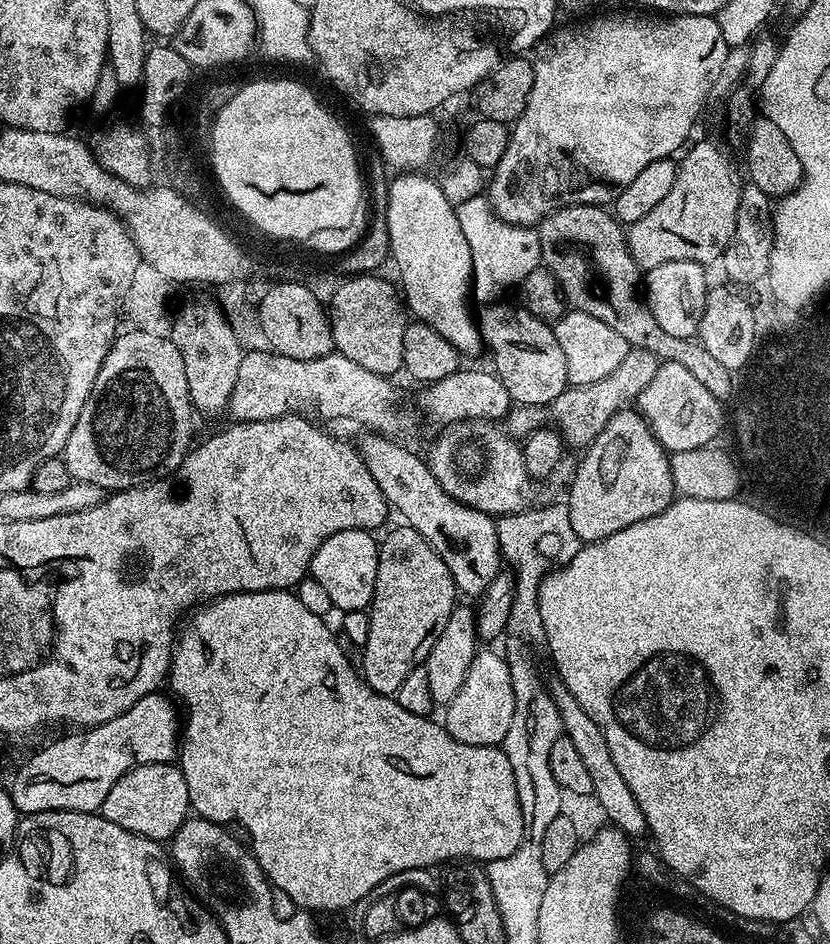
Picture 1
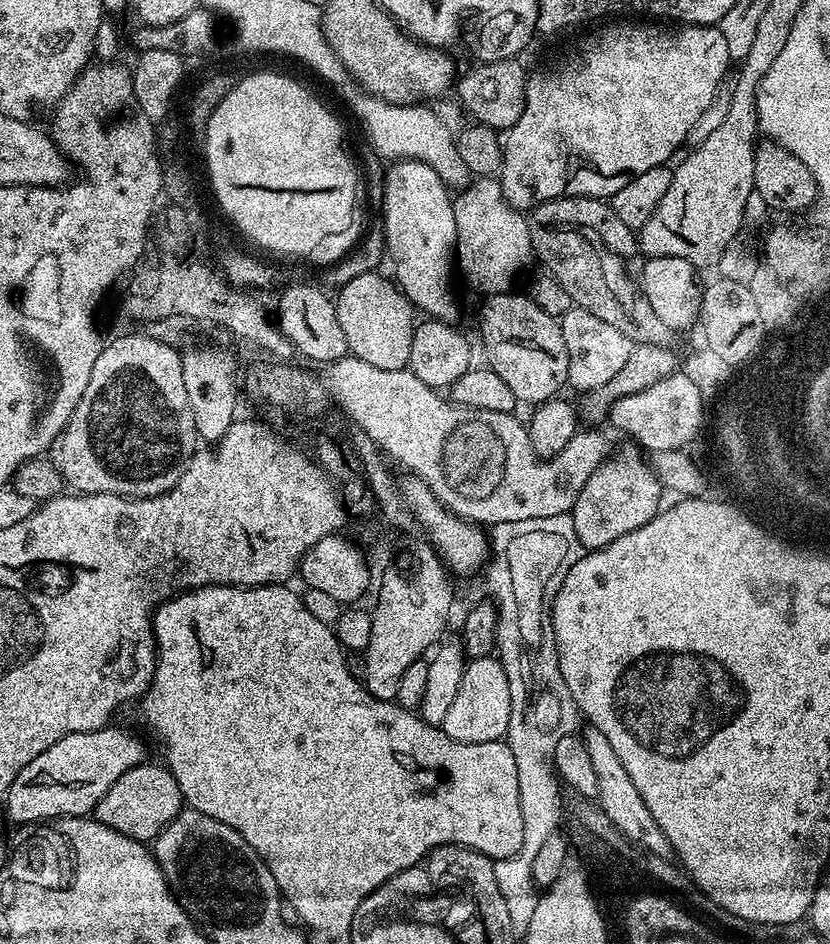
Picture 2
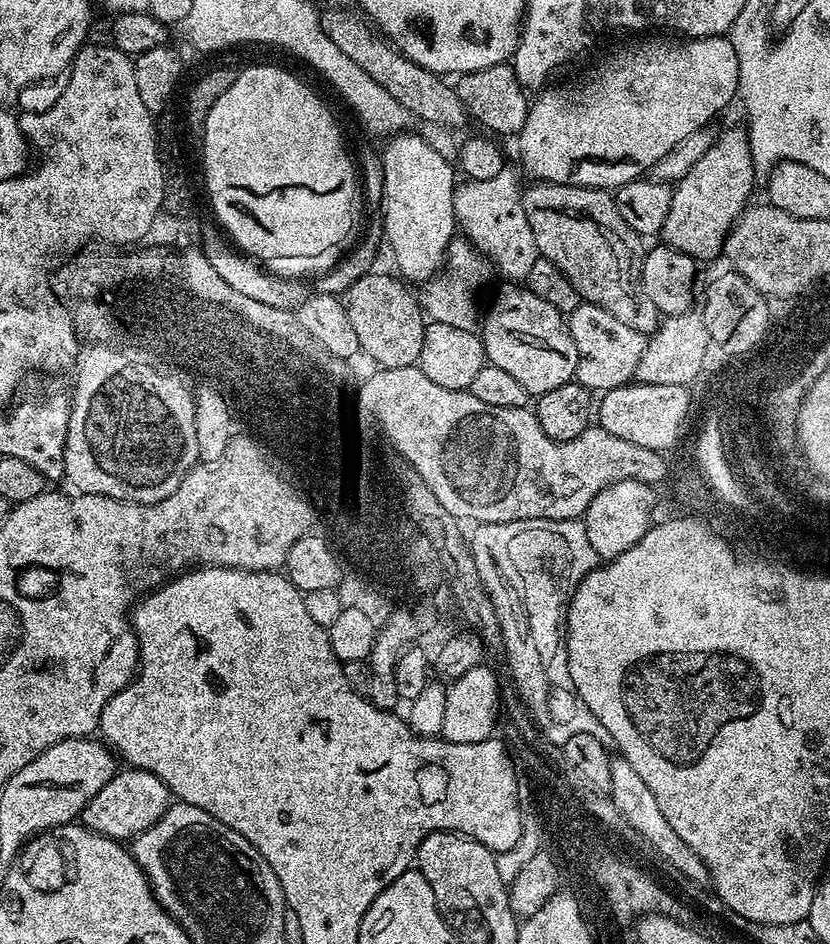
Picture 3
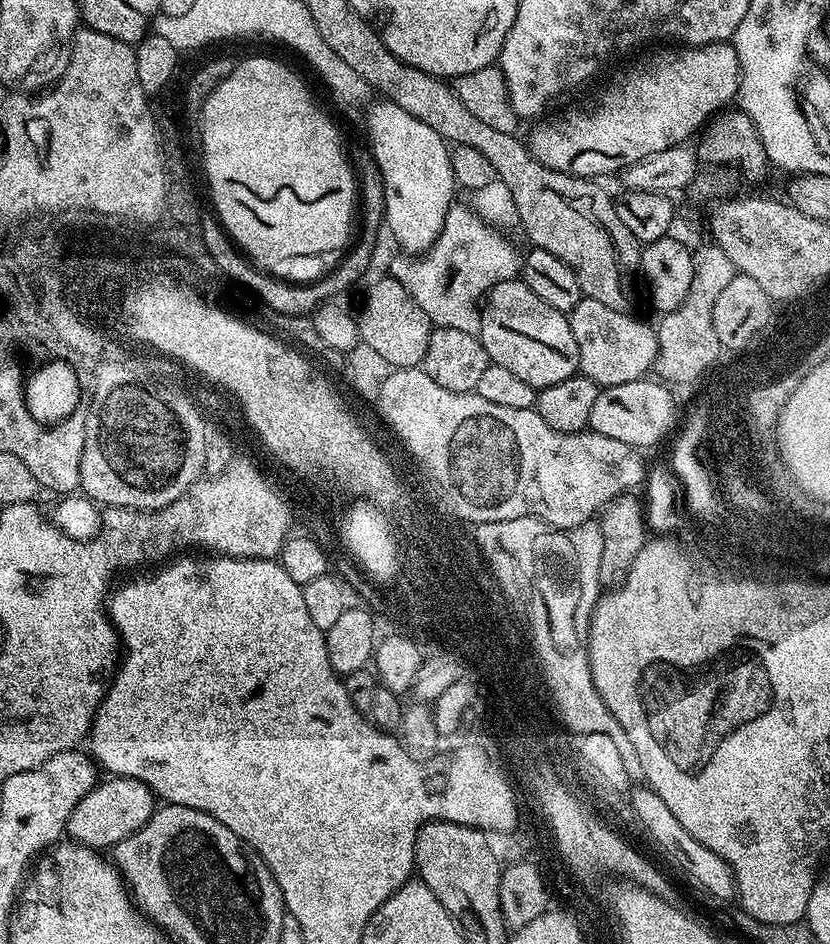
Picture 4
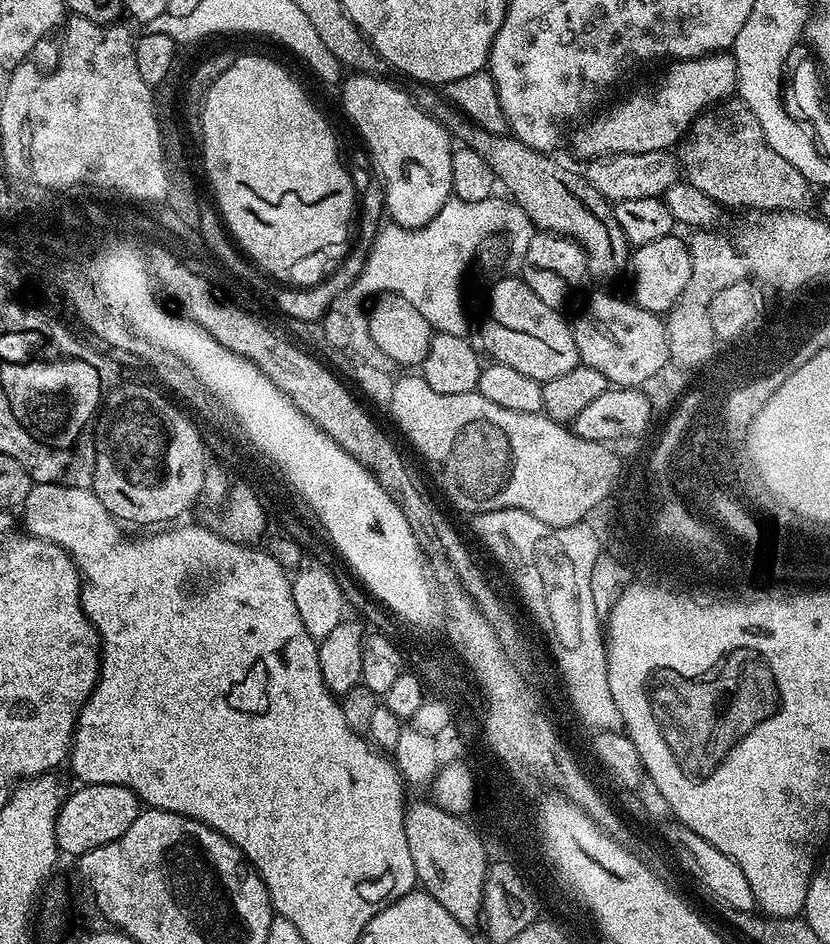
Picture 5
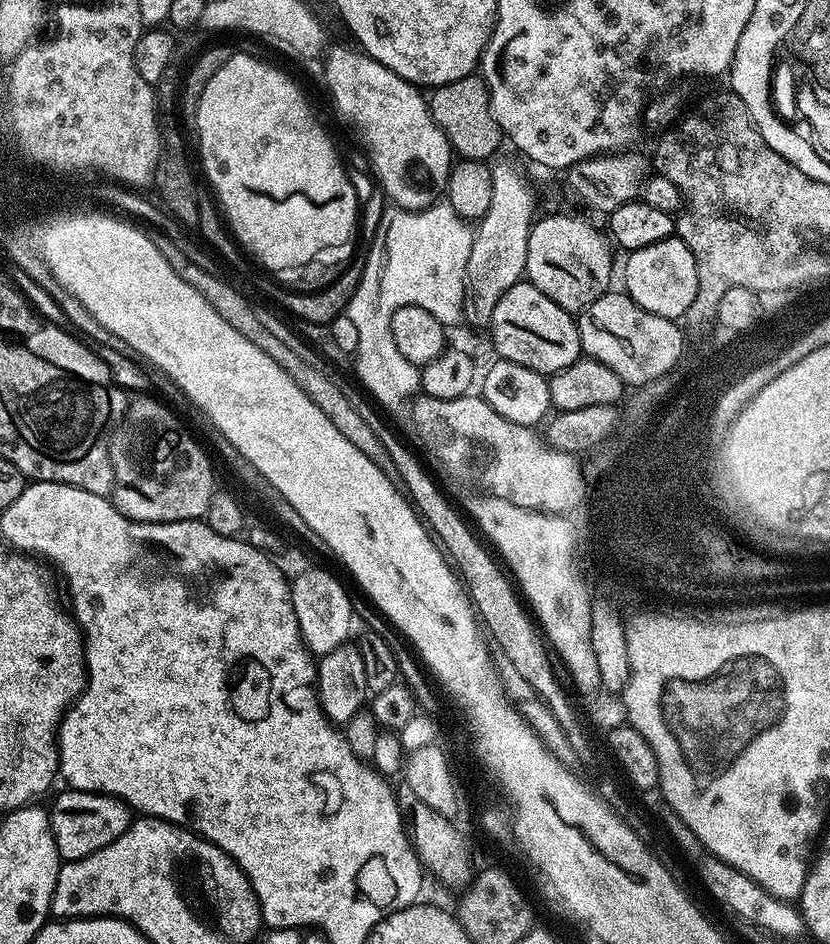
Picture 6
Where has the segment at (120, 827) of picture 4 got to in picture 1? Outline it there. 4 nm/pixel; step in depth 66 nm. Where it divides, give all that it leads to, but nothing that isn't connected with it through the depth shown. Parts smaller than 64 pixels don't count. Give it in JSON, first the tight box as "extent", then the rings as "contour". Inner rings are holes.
{"extent":[100,763,190,842],"contour":[[[175,763],[147,764],[132,768],[106,794],[100,812],[110,822],[122,826],[139,836],[150,838],[154,842],[171,841],[172,835],[183,826],[190,816],[186,778]]]}

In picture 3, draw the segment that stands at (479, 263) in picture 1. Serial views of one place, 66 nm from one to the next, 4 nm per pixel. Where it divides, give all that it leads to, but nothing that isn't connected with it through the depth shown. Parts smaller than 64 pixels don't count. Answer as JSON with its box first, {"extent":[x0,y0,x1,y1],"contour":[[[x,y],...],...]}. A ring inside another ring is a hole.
{"extent":[452,166,536,282],"contour":[[[506,166],[494,174],[494,178],[478,178],[477,180],[463,179],[453,187],[452,201],[454,202],[454,214],[457,227],[463,235],[484,256],[488,257],[489,263],[493,265],[506,278],[514,282],[517,276],[527,277],[530,266],[536,259],[535,244],[533,242],[533,231],[530,228],[529,220],[526,218],[523,193],[521,185],[518,186],[516,176],[511,172],[511,167]]]}

